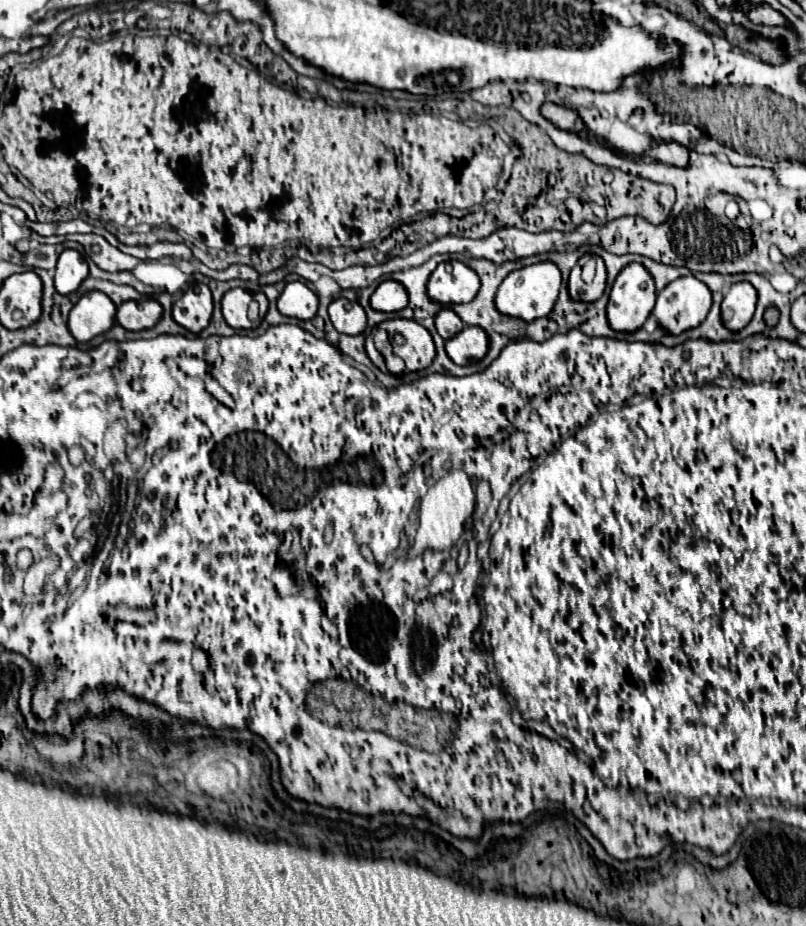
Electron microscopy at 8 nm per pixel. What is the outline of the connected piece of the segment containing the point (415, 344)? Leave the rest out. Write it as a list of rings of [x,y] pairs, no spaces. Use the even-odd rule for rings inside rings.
[[[394,318],[394,320],[382,322],[380,328],[384,328],[390,334],[400,332],[406,338],[406,342],[402,346],[394,346],[394,352],[406,362],[406,368],[410,372],[430,366],[430,362],[436,356],[436,348],[434,348],[432,336],[428,334],[428,330],[424,326],[420,326],[416,320]]]

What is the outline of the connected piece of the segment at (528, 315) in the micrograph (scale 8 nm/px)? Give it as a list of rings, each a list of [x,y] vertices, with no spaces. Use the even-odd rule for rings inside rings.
[[[546,260],[546,262],[524,266],[520,270],[510,272],[504,278],[504,282],[500,284],[498,294],[496,294],[496,308],[502,314],[514,316],[514,318],[524,318],[526,322],[532,322],[544,314],[550,314],[552,306],[556,304],[558,292],[560,292],[560,284],[562,284],[562,274],[554,262]]]

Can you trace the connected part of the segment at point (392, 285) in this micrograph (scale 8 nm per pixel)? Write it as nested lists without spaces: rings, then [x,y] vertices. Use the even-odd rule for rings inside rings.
[[[384,280],[370,296],[370,304],[380,312],[398,312],[408,306],[408,292],[400,282]]]

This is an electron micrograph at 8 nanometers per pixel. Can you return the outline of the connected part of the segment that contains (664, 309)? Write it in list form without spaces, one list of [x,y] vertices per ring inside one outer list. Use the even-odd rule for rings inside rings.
[[[682,276],[658,292],[654,316],[670,334],[696,328],[712,306],[710,288],[694,276]]]

